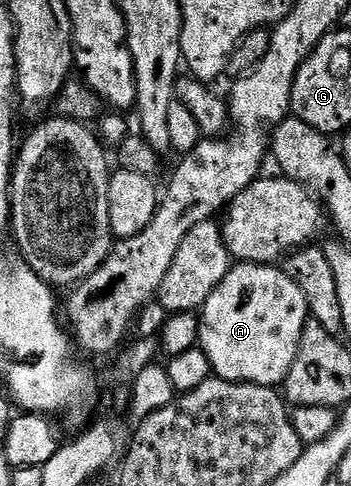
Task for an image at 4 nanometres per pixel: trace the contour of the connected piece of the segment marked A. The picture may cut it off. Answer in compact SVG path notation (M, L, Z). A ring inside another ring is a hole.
M239 262L220 280L200 311L197 345L208 356L213 377L229 382L278 388L296 360L302 333L310 318L304 292L277 265Z

